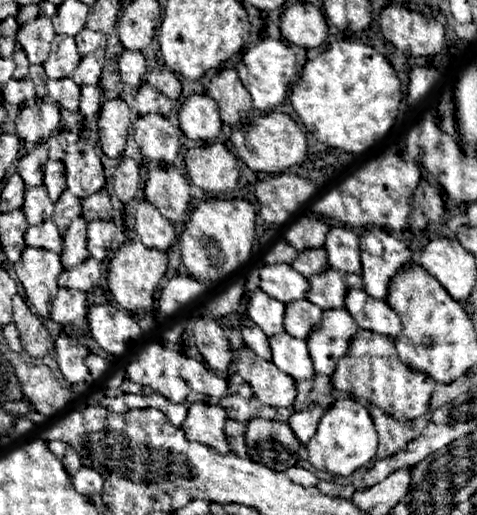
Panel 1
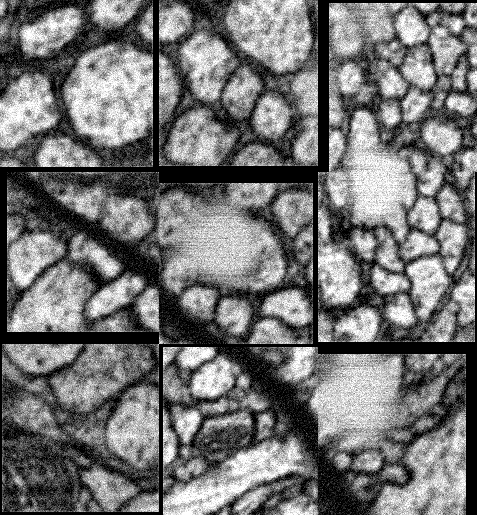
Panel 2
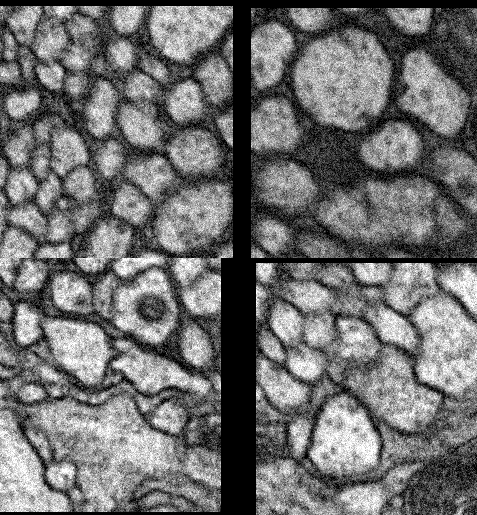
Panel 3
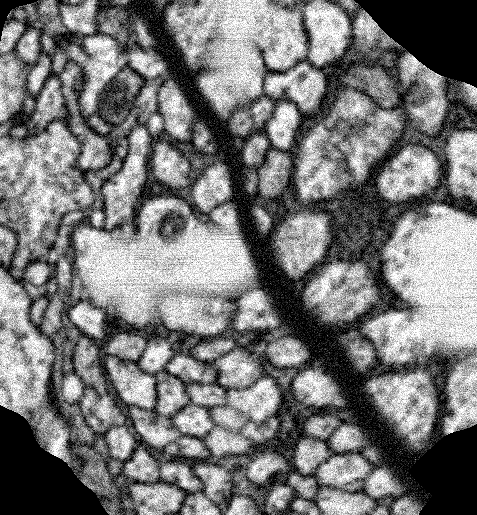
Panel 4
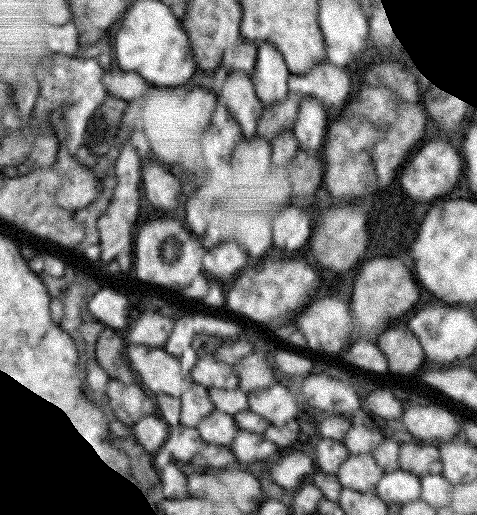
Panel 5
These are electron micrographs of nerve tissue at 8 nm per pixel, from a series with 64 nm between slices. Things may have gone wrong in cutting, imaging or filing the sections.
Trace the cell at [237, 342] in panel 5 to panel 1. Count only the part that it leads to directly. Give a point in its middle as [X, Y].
[100, 234]

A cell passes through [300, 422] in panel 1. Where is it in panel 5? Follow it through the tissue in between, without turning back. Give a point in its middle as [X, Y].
[126, 85]

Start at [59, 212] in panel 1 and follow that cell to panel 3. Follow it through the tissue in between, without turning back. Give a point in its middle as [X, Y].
[50, 189]

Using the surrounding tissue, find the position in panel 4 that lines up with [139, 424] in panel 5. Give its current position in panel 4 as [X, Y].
[109, 430]

